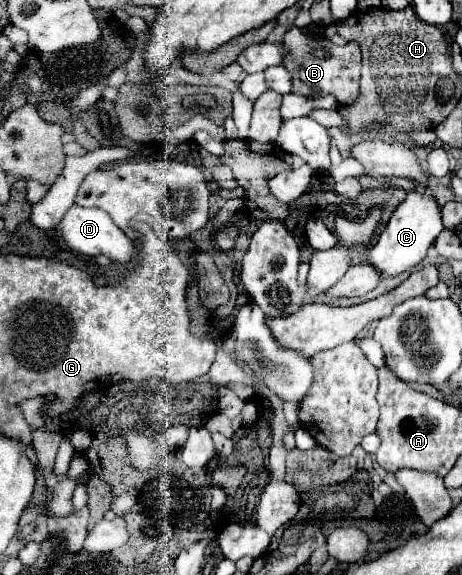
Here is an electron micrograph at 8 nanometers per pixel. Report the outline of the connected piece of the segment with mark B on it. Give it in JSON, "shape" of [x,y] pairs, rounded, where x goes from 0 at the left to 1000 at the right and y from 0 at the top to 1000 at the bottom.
{"shape":[[[630,47],[617,64],[613,64],[613,82],[617,82],[617,96],[613,96],[613,117],[630,127],[630,158],[660,165],[660,169],[695,169],[695,165],[725,165],[734,183],[760,183],[773,172],[777,162],[777,134],[781,134],[781,82],[773,75],[751,75],[751,78],[725,78],[708,68],[690,68],[690,75],[682,68],[673,68],[673,82],[669,82],[669,61],[660,61],[652,50]]]}

